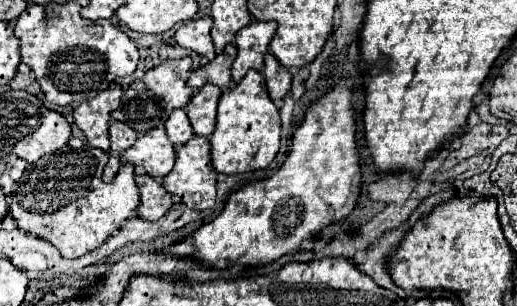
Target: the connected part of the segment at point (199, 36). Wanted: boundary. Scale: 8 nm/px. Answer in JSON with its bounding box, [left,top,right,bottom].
[175,16,217,60]

